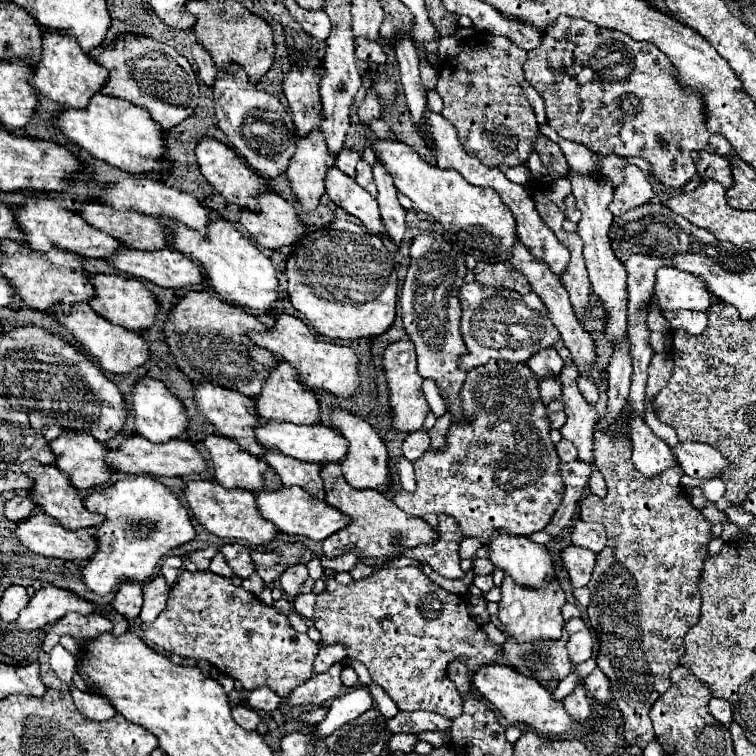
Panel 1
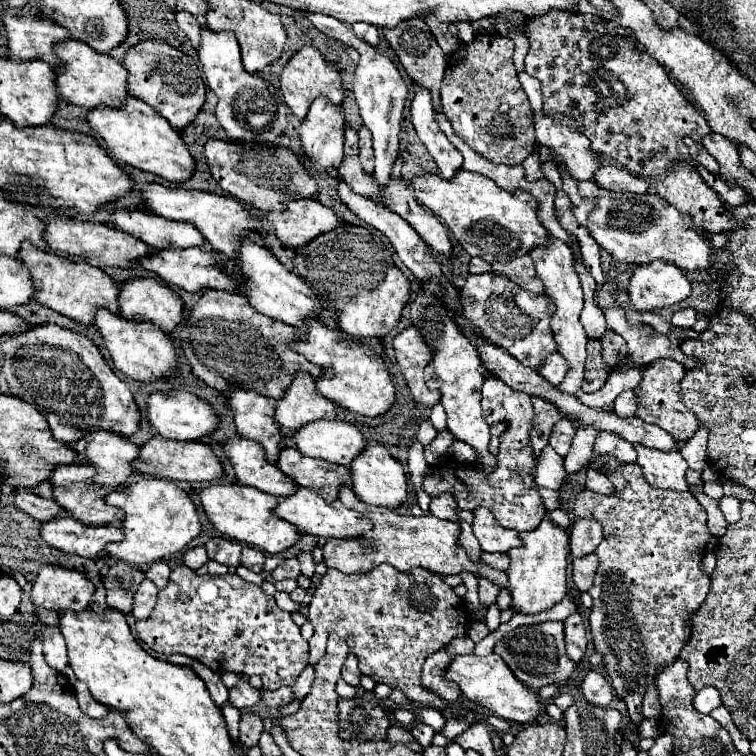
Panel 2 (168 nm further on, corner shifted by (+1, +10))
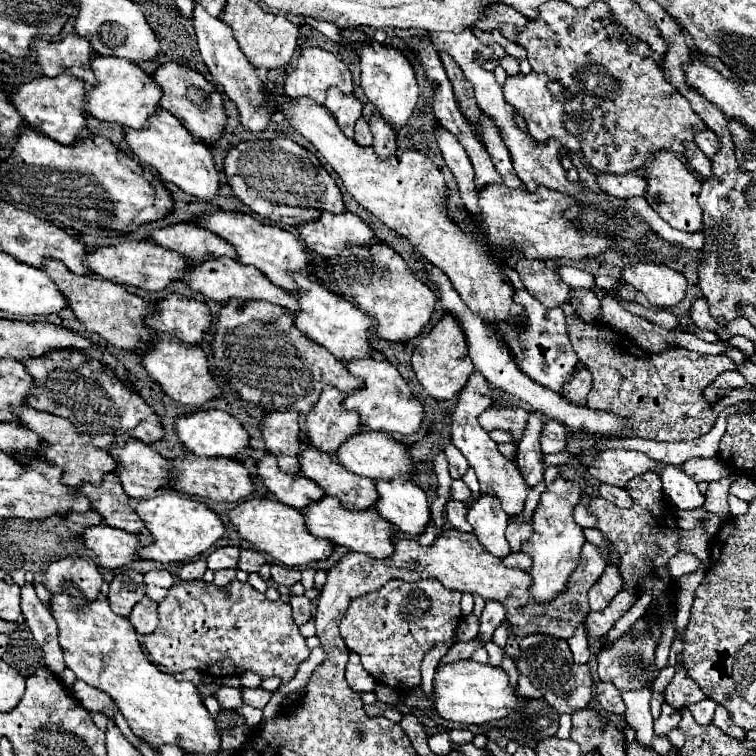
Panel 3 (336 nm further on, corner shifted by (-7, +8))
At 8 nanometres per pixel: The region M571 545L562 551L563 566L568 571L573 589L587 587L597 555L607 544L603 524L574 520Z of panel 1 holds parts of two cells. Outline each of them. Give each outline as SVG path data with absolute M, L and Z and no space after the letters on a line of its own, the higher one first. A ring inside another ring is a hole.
M574 520L572 522L571 545L586 548L598 555L607 544L607 533L603 524Z
M569 545L562 551L563 566L568 571L573 589L587 587L597 555L586 548Z

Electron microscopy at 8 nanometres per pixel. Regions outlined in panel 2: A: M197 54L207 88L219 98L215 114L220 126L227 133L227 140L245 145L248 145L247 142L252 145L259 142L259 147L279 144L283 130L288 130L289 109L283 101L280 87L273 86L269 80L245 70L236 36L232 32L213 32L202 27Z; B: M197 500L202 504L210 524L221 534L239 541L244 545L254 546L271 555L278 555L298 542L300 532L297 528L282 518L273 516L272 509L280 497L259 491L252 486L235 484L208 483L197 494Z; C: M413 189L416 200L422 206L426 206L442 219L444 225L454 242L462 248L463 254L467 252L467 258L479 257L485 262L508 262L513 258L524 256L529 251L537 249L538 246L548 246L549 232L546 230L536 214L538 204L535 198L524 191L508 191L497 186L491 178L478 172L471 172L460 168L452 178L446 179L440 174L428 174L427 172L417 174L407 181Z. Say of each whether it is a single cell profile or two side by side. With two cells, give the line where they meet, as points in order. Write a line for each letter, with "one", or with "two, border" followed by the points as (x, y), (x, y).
A: one
B: one
C: one

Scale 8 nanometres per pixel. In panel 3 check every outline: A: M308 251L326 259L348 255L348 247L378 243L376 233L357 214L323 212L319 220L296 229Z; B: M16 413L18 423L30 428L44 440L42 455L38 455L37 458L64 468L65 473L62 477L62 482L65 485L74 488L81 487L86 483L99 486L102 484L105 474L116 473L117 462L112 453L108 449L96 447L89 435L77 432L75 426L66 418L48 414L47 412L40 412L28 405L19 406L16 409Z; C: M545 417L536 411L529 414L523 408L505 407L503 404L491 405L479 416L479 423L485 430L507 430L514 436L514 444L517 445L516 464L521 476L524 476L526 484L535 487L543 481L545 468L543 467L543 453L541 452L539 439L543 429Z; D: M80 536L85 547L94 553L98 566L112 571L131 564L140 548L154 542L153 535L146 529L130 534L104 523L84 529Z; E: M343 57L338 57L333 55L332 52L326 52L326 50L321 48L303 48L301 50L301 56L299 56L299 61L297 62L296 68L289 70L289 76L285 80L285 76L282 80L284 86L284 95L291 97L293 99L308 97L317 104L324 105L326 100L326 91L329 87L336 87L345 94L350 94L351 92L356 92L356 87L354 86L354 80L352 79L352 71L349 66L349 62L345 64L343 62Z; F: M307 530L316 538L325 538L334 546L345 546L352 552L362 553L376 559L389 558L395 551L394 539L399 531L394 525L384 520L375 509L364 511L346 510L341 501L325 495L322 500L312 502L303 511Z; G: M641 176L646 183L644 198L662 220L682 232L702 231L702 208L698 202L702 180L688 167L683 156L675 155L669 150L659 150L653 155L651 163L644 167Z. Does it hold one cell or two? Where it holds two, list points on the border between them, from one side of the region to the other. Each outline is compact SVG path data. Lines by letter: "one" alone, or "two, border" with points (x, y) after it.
A: one
B: one
C: two, border (530, 414), (524, 430), (517, 446)
D: one
E: one
F: one
G: one

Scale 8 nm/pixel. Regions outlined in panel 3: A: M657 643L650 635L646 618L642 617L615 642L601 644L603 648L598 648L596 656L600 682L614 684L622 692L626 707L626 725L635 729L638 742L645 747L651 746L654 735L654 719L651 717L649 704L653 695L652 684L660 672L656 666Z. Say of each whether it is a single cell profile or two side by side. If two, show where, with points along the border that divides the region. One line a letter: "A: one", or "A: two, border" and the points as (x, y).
A: two, border (651, 687), (642, 687), (622, 692)

